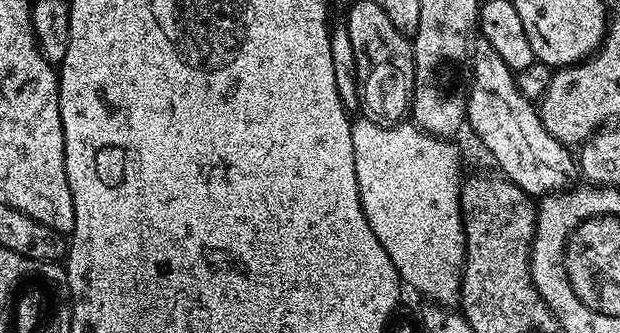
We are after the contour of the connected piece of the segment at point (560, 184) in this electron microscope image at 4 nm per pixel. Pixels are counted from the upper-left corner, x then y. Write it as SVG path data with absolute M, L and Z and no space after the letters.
M476 41L473 46L473 57L469 62L469 93L467 96L467 121L473 133L479 137L479 142L491 153L491 158L496 162L498 173L507 178L517 188L532 196L546 196L558 194L564 190L572 189L577 182L577 158L574 153L563 143L558 142L543 127L539 119L539 111L536 103L530 102L519 90L516 75L493 52L493 48L487 42Z

